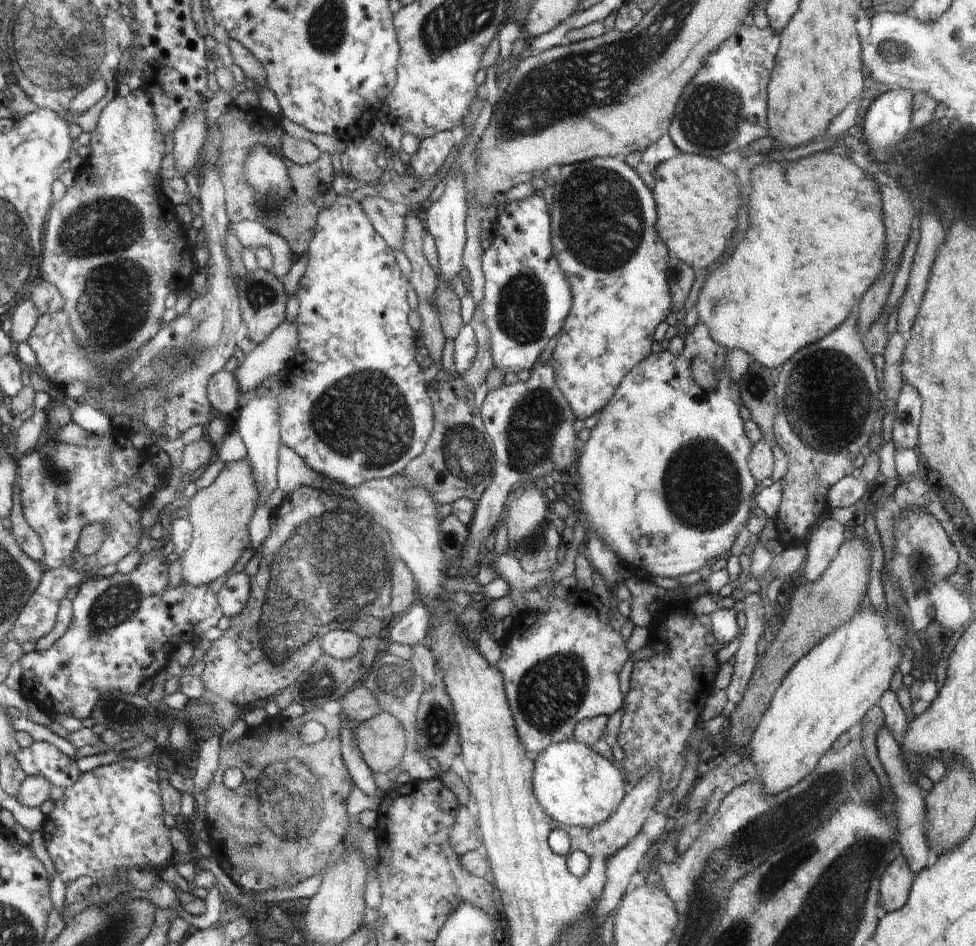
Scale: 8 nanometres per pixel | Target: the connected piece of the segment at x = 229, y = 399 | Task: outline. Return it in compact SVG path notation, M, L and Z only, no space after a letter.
M222 370L210 378L208 398L220 413L230 415L233 410L239 409L240 394L239 382L230 371Z

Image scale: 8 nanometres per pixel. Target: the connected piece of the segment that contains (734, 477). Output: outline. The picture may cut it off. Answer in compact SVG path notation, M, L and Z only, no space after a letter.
M702 321L688 331L683 332L685 339L684 350L679 354L672 354L668 351L652 353L647 356L642 363L639 363L634 369L628 372L628 375L619 384L615 396L611 402L603 408L600 414L600 420L590 432L590 438L580 453L579 463L576 465L574 473L576 474L576 484L580 492L581 505L583 506L584 515L588 530L596 531L603 541L613 548L618 555L619 560L624 566L630 568L642 568L652 576L662 576L664 578L678 578L682 574L698 572L710 558L725 557L729 555L735 538L739 532L746 526L752 510L752 500L756 492L756 480L749 468L749 456L752 454L752 444L750 439L744 434L744 422L738 414L742 402L740 402L740 392L738 392L738 383L731 377L729 364L722 359L715 359L714 366L720 367L719 387L715 391L706 393L706 390L700 386L693 375L693 362L704 355L714 358L722 358L730 349L722 346L715 341L711 335L711 328Z

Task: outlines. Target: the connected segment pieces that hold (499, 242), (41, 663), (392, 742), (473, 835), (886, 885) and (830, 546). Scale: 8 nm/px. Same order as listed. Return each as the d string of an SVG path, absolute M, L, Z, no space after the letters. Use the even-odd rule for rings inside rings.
M535 190L535 194L529 199L524 199L523 201L512 201L505 206L504 212L502 212L498 223L494 224L492 233L494 234L494 240L492 240L492 245L487 248L483 255L481 256L481 267L483 270L483 275L485 276L485 289L484 300L482 303L483 315L485 316L486 324L488 325L489 335L490 335L490 350L493 356L493 364L496 365L505 375L509 371L515 371L516 373L520 368L530 369L539 361L540 352L546 348L548 340L560 332L560 328L563 328L562 322L565 322L567 316L570 314L570 306L572 306L572 295L570 292L571 286L566 286L566 272L562 268L558 261L555 259L554 254L552 254L552 244L550 244L550 216L548 216L548 210L546 210L546 202L542 200L542 193Z
M160 549L141 554L139 565L131 572L117 572L114 576L88 579L80 586L75 601L75 621L70 630L52 648L35 650L23 656L22 687L20 692L52 718L66 714L81 721L90 718L103 695L119 690L138 695L142 682L166 670L180 644L194 644L206 630L216 626L223 616L218 596L209 585L192 586L181 582L176 587L168 584L169 564Z
M382 711L355 730L357 745L374 774L397 769L410 745L403 724Z
M459 808L458 820L449 833L449 841L458 856L462 857L468 851L478 849L480 836L478 836L478 816L470 813L467 808Z
M898 855L882 876L879 888L879 912L891 913L906 906L910 898L915 874L904 855Z
M836 519L825 520L816 529L806 545L807 557L802 564L806 580L814 582L824 575L844 543L845 530L845 526Z

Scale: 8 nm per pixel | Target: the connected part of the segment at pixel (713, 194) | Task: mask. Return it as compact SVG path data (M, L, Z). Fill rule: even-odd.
M680 153L661 162L653 174L653 191L659 210L657 232L682 262L700 270L708 268L722 256L732 232L738 226L736 220L730 220L734 218L736 204L740 200L738 186L722 184L722 174L724 168L718 159L688 153Z

